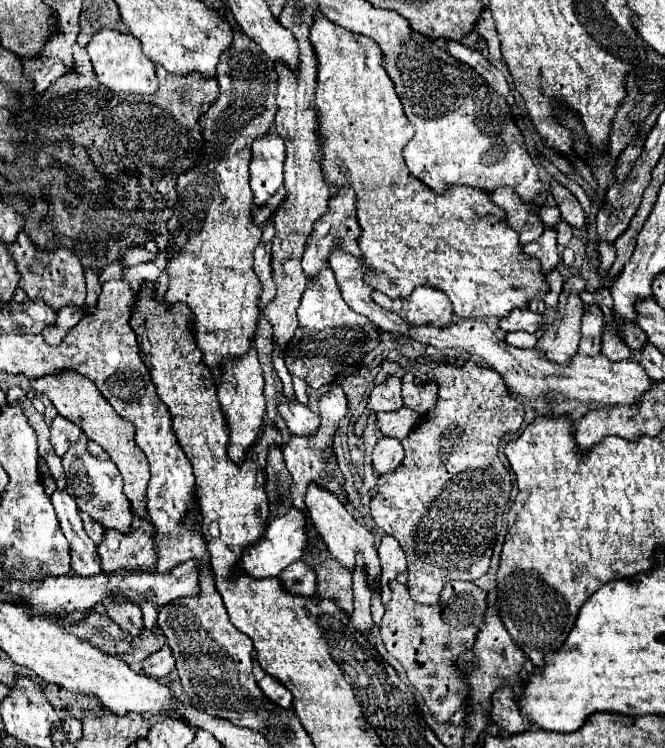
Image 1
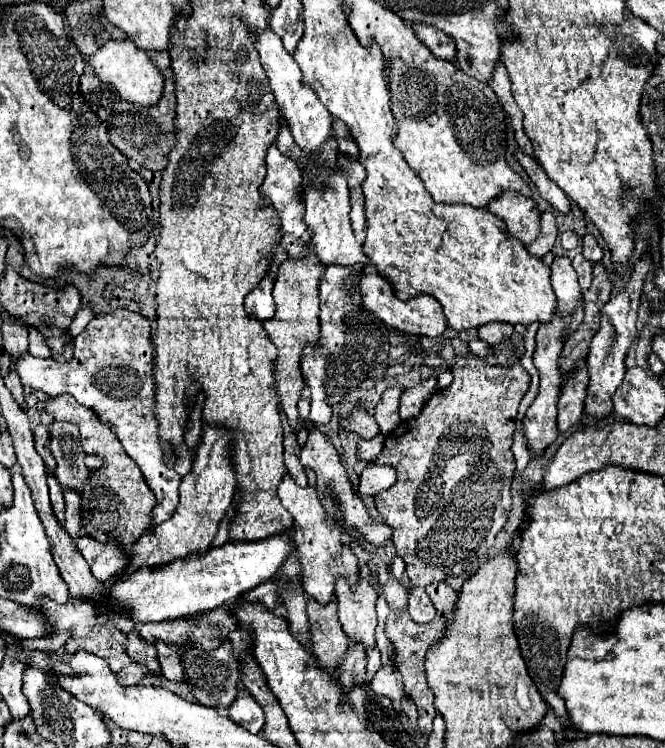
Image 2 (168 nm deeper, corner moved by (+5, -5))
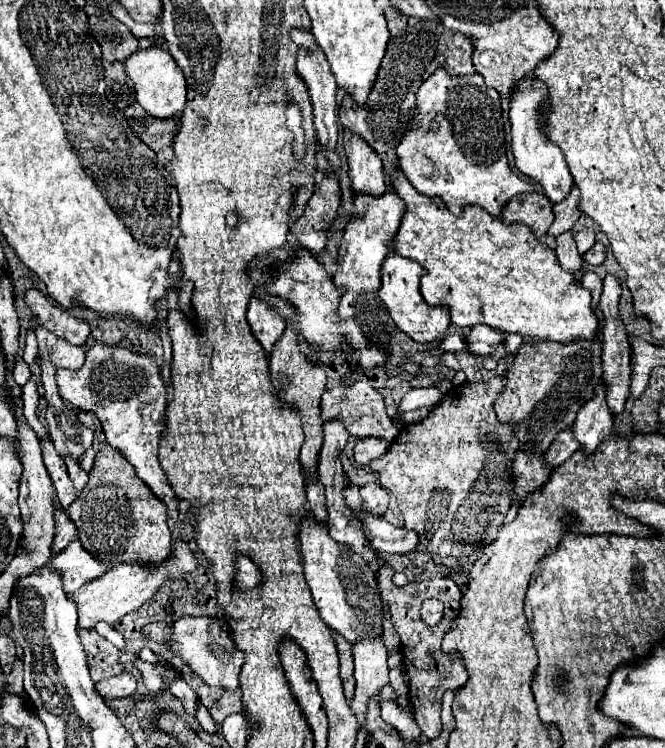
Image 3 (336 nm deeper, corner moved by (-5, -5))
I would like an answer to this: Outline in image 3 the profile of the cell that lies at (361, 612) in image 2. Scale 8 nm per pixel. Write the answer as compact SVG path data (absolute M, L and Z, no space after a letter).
M366 636L352 644L354 656L354 678L356 694L350 702L352 712L358 718L358 724L364 724L366 702L372 696L378 696L378 690L388 682L388 664L386 664L386 646L382 636Z

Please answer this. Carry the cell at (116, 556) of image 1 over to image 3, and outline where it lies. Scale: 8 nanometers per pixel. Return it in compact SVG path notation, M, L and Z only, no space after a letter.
M78 540L70 542L60 554L54 556L54 568L60 568L64 572L64 588L68 594L100 578L102 572L108 570Z

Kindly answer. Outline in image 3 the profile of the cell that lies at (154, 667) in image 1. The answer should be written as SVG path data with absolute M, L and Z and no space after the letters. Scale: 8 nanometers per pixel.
M122 672L114 678L96 682L96 686L104 698L124 698L136 692L136 678L130 672Z

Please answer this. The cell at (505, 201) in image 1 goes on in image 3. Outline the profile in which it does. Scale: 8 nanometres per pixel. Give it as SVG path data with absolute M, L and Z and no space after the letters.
M538 192L532 194L520 194L514 196L502 210L500 216L506 224L510 222L522 222L526 224L536 238L542 238L548 228L552 226L554 214L552 214L552 202Z

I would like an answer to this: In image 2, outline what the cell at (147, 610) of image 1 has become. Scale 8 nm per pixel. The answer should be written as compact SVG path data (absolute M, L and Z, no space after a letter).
M156 644L156 650L158 650L158 660L162 664L164 678L168 678L170 682L184 682L184 670L182 670L182 664L180 664L180 652L174 652L166 644Z

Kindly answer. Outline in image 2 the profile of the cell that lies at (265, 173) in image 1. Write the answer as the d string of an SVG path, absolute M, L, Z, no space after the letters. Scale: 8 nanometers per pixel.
M274 144L268 148L266 156L268 172L262 184L262 194L280 214L281 230L296 238L307 236L307 226L302 220L304 204L300 192L302 172L298 164L292 164Z

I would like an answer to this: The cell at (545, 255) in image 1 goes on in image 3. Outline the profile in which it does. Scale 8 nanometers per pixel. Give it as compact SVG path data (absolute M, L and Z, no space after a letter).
M572 188L570 196L566 196L566 200L562 200L560 204L554 204L554 224L548 230L548 236L560 236L564 232L568 232L574 222L582 216L580 208L578 208L578 188Z

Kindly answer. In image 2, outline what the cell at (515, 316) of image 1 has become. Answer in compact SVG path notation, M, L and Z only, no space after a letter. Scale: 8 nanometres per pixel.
M490 322L490 324L484 324L484 326L478 328L478 340L494 346L494 344L500 344L500 342L508 342L512 332L514 332L514 328L510 324Z

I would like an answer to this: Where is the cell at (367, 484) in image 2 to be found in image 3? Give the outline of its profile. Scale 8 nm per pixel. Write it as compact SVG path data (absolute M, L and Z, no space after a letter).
M367 483L360 488L360 494L364 498L366 510L384 516L389 504L389 496L378 483Z

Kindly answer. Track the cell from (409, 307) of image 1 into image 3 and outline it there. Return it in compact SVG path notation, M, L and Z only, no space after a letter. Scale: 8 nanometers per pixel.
M390 252L382 264L382 288L378 290L378 296L386 304L388 314L394 320L396 328L406 332L412 340L426 344L426 342L442 340L446 336L448 326L450 326L450 310L448 306L428 306L422 300L422 294L418 290L422 274L424 272L418 262Z

